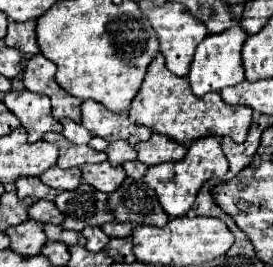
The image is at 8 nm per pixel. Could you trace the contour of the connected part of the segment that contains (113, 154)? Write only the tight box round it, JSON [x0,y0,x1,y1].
[106,140,136,166]

